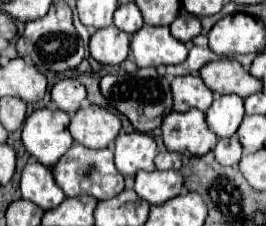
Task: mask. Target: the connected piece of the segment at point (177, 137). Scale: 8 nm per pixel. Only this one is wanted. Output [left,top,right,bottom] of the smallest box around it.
[161,109,217,157]

